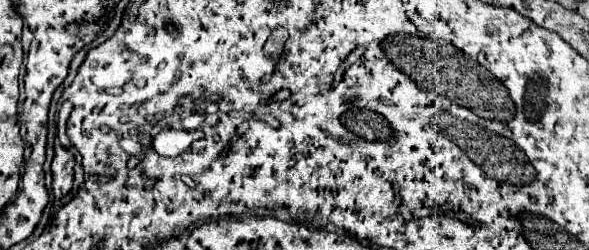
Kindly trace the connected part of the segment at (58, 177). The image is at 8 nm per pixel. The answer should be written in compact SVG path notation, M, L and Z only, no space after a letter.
M58 140L55 142L55 155L51 163L52 190L55 200L61 200L73 187L75 158Z

